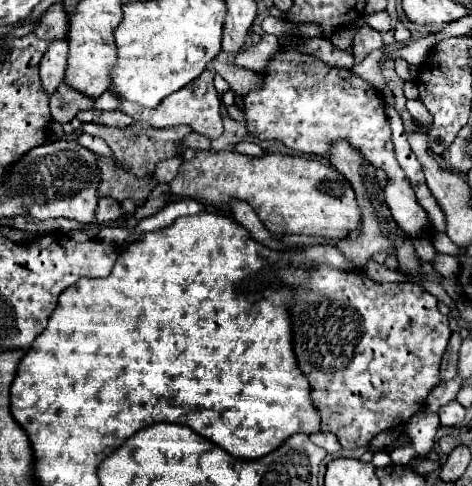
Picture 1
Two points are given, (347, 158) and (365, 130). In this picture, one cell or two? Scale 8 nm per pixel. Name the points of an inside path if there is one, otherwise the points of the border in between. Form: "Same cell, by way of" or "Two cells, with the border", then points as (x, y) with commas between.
Two cells, with the border (327, 161), (332, 156), (332, 146), (336, 142), (347, 142), (376, 170)

